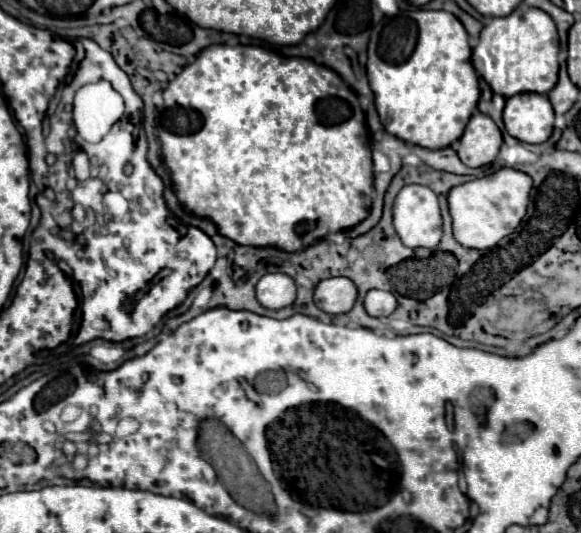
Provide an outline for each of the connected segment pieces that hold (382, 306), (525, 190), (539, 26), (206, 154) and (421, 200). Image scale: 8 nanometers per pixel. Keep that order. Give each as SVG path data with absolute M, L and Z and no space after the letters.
M369 291L365 297L365 309L371 317L389 317L397 309L397 299L391 291Z
M503 167L493 175L467 181L457 185L449 191L449 211L453 217L453 235L463 247L471 249L489 249L503 237L511 235L521 219L525 217L529 191L531 191L531 177L523 171Z
M517 7L505 17L491 19L473 49L475 71L489 83L493 93L513 97L517 93L547 93L557 83L559 37L553 19L537 7Z
M213 45L205 47L197 59L187 65L163 91L163 107L157 111L157 137L161 141L161 157L169 169L173 191L183 205L183 209L197 217L209 217L217 231L249 247L275 247L287 253L303 251L307 245L313 245L329 233L351 229L369 215L371 195L373 195L373 161L369 133L365 127L365 113L359 109L355 91L329 67L319 65L312 59L303 57L283 57L271 53L257 45Z
M405 185L395 197L393 225L407 247L435 247L441 239L441 211L429 187Z

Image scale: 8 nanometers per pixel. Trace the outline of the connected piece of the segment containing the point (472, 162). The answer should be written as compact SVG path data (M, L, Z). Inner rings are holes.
M477 111L469 119L463 137L455 145L455 151L467 167L483 167L493 163L501 143L503 139L499 127L491 117Z

